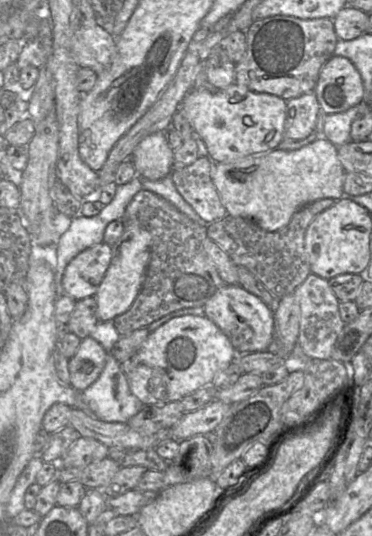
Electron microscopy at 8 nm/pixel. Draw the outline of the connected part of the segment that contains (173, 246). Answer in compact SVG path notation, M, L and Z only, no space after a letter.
M141 189L130 201L122 218L124 229L127 225L138 225L151 235L151 251L145 280L131 307L113 319L114 327L120 336L125 336L174 311L186 308L203 307L221 287L227 285L220 277L213 261L205 251L205 241L209 240L207 228L180 212L161 196Z

